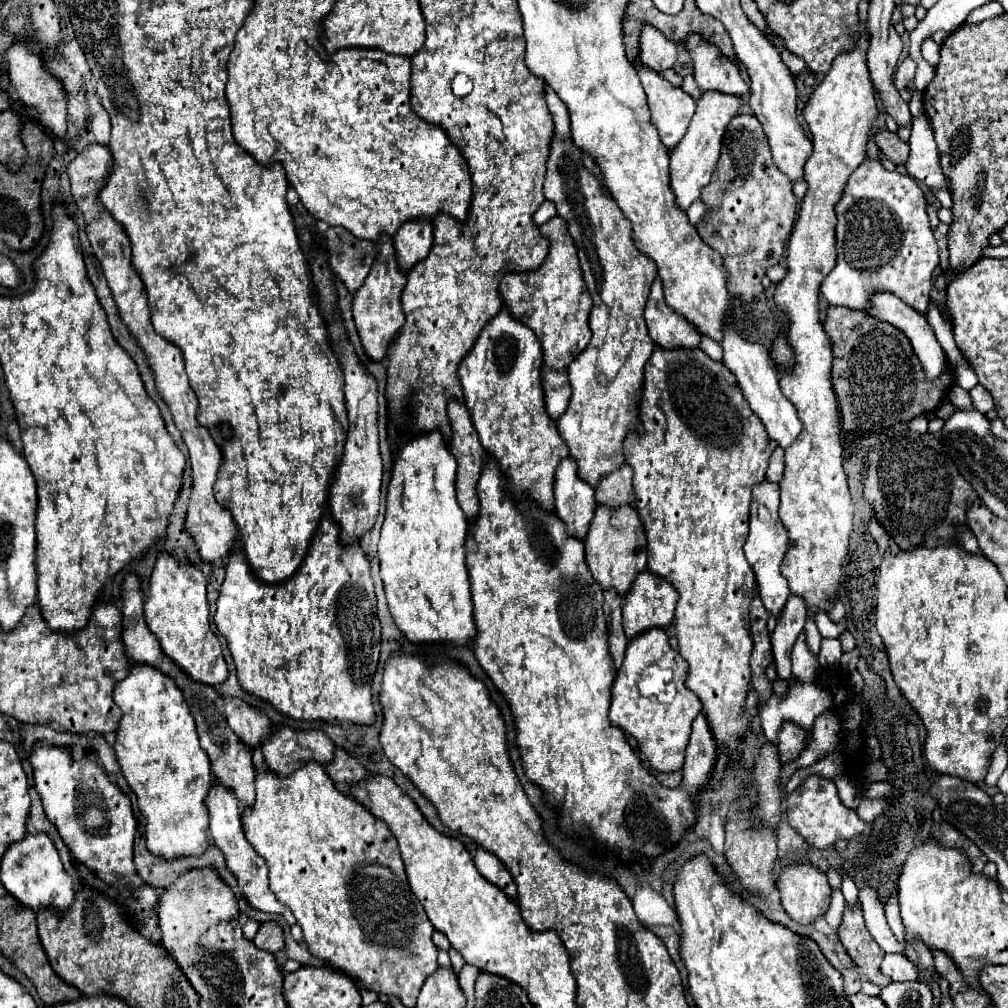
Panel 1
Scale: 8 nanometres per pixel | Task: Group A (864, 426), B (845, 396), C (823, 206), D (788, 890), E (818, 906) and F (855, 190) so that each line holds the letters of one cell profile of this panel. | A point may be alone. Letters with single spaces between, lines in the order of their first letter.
A B
C
D E
F

